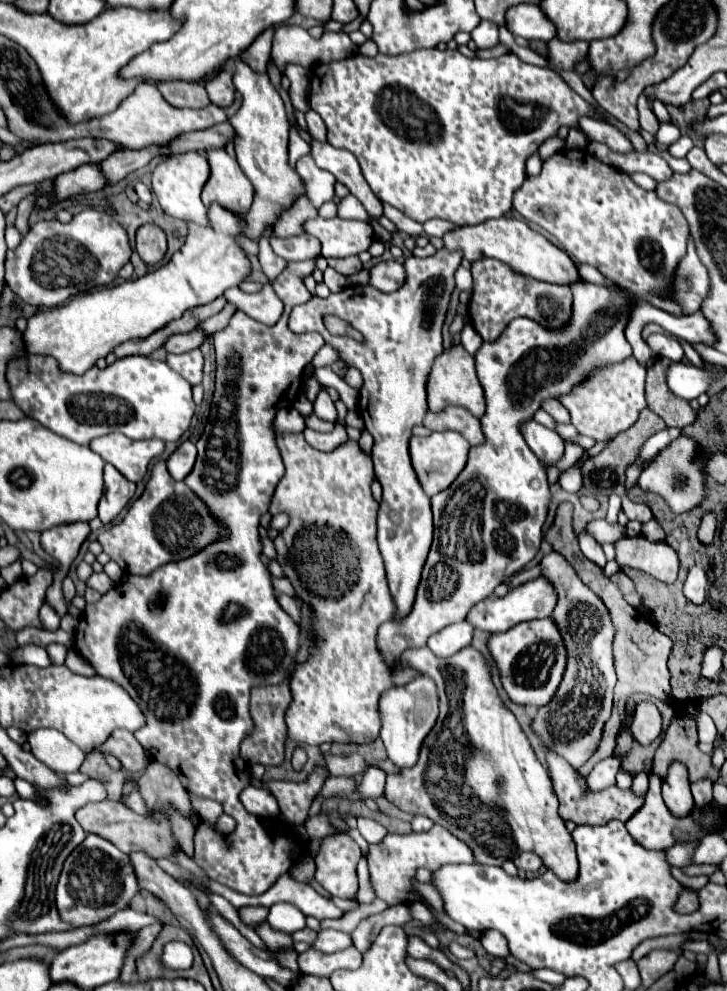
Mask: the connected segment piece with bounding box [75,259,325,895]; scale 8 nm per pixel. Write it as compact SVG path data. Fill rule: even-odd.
M315 259L287 263L285 271L273 281L273 289L285 305L281 319L273 327L257 323L243 311L237 311L225 329L213 333L217 355L213 405L205 431L197 441L197 463L185 483L189 489L199 493L199 497L207 503L207 507L219 521L227 523L229 539L213 543L189 559L167 563L145 577L129 575L125 581L117 583L115 589L105 593L97 603L85 607L85 615L81 615L79 627L75 631L75 645L79 655L89 661L89 665L99 671L99 675L119 683L141 707L147 725L135 731L135 739L143 745L143 749L151 751L151 755L155 749L157 761L167 763L185 777L185 789L193 791L199 797L219 801L225 813L237 821L237 829L231 835L221 835L209 823L201 823L199 833L195 835L193 859L213 881L219 881L221 885L227 885L243 895L265 893L275 883L275 879L291 867L291 847L295 845L295 839L289 835L271 837L271 833L267 833L265 827L259 825L259 817L251 815L241 805L239 793L249 785L249 767L239 757L239 745L243 737L253 729L249 715L249 689L255 685L281 683L301 641L299 625L277 603L271 575L261 563L263 545L259 541L259 521L261 513L269 511L275 487L285 475L281 453L275 443L275 413L283 407L293 405L295 397L301 391L305 365L325 343L319 333L297 335L287 327L291 309L311 299L311 293L307 291L303 279L313 273L313 269ZM155 643L165 655L175 657L183 667L155 665Z

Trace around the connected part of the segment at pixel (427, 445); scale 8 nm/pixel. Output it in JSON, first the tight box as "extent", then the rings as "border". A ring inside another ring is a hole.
{"extent":[409,431,471,497],"border":[[[455,431],[431,433],[429,437],[411,437],[411,443],[409,443],[411,461],[413,461],[413,467],[417,471],[421,485],[429,497],[439,493],[441,489],[447,489],[455,481],[455,477],[463,471],[463,467],[467,463],[469,449],[471,449],[471,445],[467,443],[467,439]]]}

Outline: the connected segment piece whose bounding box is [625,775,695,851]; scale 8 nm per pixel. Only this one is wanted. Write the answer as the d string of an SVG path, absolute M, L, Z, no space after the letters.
M651 775L649 777L649 791L647 791L647 801L643 807L631 817L625 826L631 837L641 843L645 849L655 849L663 851L673 845L673 829L693 829L695 823L691 817L677 819L673 817L663 799L661 799L661 777Z

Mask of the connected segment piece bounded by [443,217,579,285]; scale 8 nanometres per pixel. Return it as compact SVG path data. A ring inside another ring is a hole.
M501 217L501 219L487 219L479 225L465 225L457 227L453 231L447 231L445 237L445 247L447 249L463 249L463 257L469 261L477 261L481 257L493 257L499 261L505 261L511 269L517 273L529 275L533 279L549 281L549 283L559 283L559 285L569 285L571 281L579 279L575 263L569 259L565 251L549 243L541 233L533 231L525 221L511 219L511 217Z

